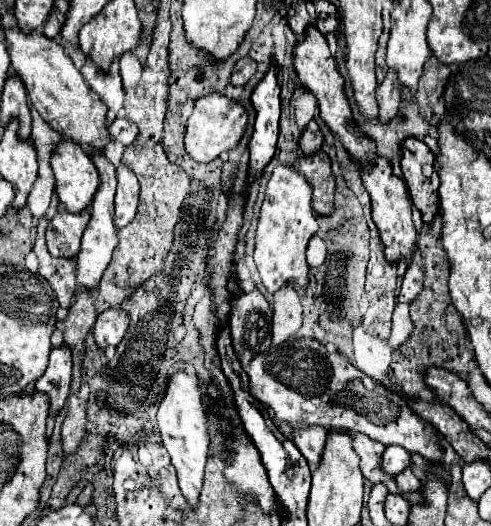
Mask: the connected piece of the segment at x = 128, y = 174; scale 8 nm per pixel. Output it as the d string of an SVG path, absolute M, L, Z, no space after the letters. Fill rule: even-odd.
M120 163L116 167L116 181L118 181L118 185L116 185L116 215L114 215L114 223L116 223L118 229L122 229L136 215L138 179L124 163Z

